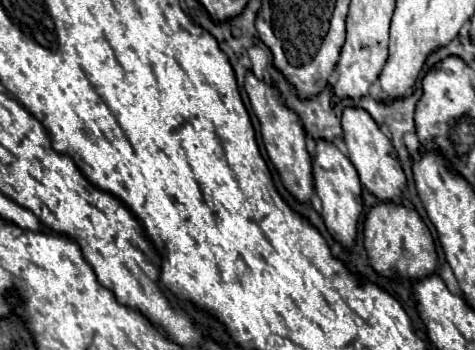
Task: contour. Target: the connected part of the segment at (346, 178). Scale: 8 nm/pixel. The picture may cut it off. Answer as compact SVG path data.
M316 139L316 157L312 161L312 175L314 175L314 191L322 201L322 219L328 231L334 235L336 241L352 247L356 237L356 225L362 215L362 185L358 179L358 171L350 163L350 159L340 153L336 145L326 139Z

